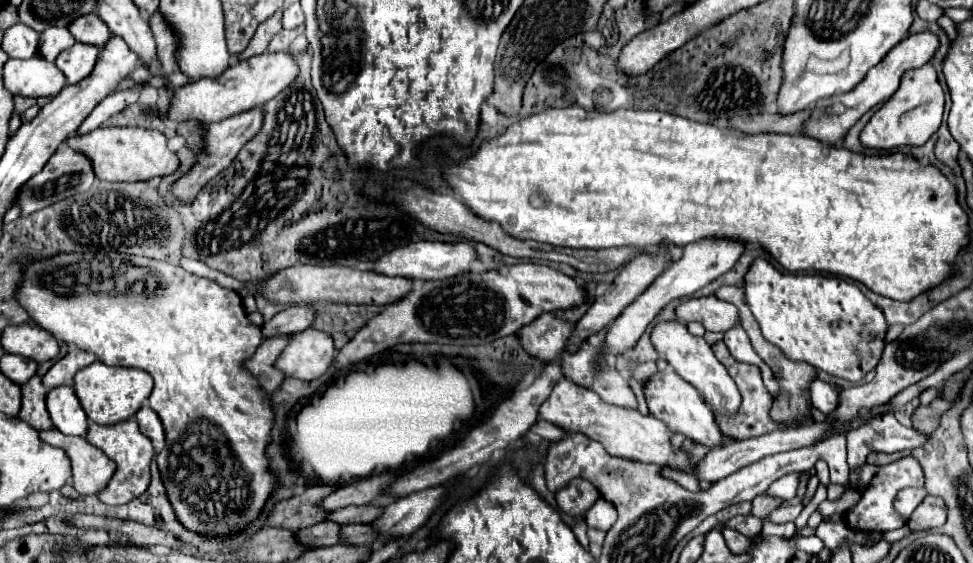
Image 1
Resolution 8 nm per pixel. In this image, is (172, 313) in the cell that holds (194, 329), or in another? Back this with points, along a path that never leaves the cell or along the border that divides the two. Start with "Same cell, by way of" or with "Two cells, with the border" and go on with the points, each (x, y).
Same cell, by way of (181, 322)

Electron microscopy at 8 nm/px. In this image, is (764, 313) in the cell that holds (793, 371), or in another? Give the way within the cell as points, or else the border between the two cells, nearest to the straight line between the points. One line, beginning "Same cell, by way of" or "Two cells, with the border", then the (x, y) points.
Two cells, with the border (743, 287), (746, 302), (757, 323), (760, 325), (764, 338), (776, 346), (776, 348), (779, 348), (788, 360), (811, 364), (816, 369)

